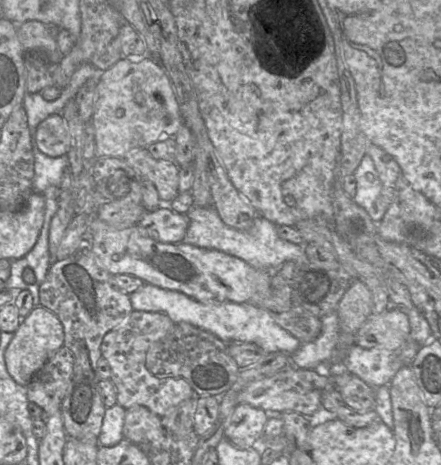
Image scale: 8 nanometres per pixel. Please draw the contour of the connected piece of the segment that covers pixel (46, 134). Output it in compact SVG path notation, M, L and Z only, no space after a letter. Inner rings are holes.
M61 113L50 115L37 126L33 142L40 152L49 157L68 153L72 138Z

